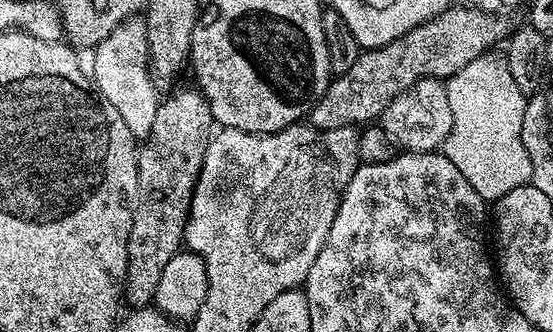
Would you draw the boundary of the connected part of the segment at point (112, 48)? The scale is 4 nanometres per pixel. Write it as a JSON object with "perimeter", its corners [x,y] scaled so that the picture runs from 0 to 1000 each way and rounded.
{"perimeter":[[[255,48],[235,51],[195,105],[170,154],[170,232],[172,262],[217,334],[217,358],[241,395],[244,416],[260,419],[271,401],[278,340],[286,328],[289,292],[288,265],[268,205],[271,169],[268,166],[268,105],[264,66]]]}

